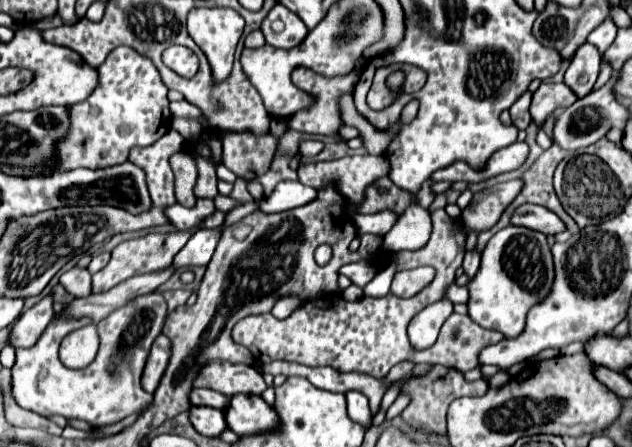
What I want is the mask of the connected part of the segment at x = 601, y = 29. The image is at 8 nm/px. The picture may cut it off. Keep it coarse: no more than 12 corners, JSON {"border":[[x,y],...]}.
{"border":[[606,18],[590,32],[588,42],[600,54],[608,50],[616,36],[616,26]]}

